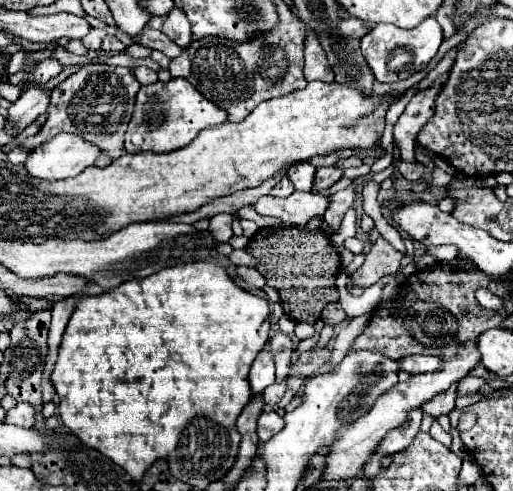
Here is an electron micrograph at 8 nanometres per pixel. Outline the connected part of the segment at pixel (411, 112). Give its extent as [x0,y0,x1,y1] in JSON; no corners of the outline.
[393,81,441,161]

